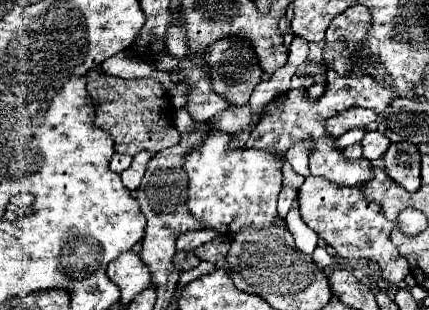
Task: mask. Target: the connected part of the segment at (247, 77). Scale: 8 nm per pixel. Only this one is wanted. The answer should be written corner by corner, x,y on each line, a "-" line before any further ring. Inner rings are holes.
223,38
209,48
209,56
205,56
205,66
213,78
213,88
217,94
231,100
231,104
241,106
241,102
249,102
253,88
261,82
261,68
257,66
257,58
251,46
241,38

